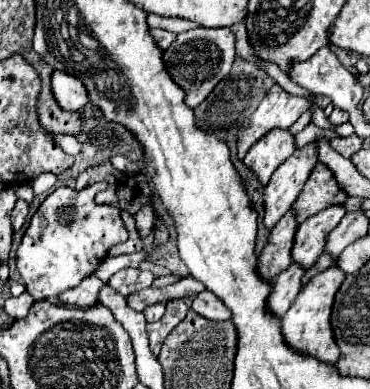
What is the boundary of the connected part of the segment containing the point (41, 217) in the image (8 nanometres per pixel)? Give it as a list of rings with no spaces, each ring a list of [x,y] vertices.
[[[93,183],[81,191],[57,187],[33,215],[23,241],[17,249],[17,269],[23,277],[27,293],[37,299],[59,297],[63,291],[77,287],[85,277],[95,273],[99,263],[117,243],[125,243],[129,233],[123,225],[119,209],[95,203],[95,195],[105,183]]]

